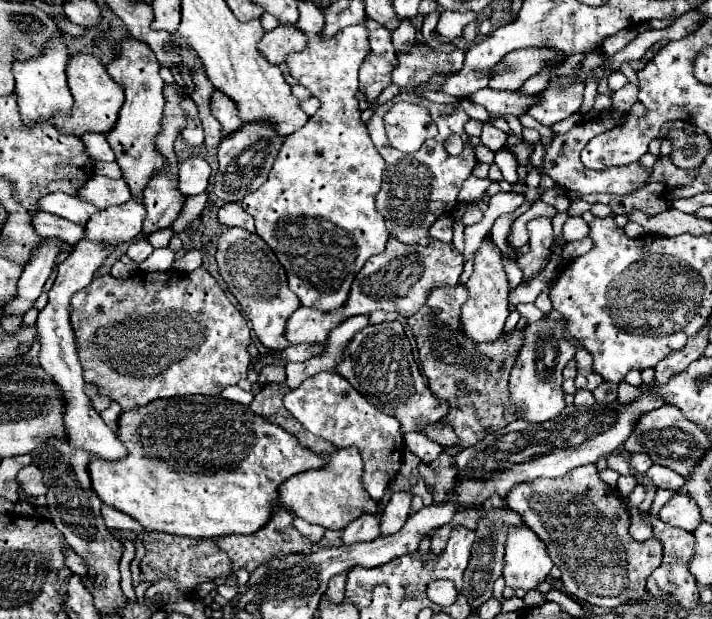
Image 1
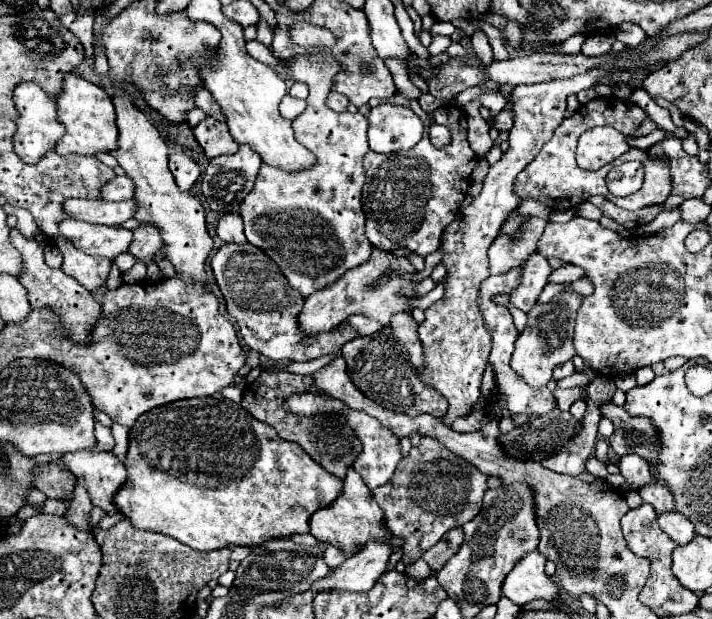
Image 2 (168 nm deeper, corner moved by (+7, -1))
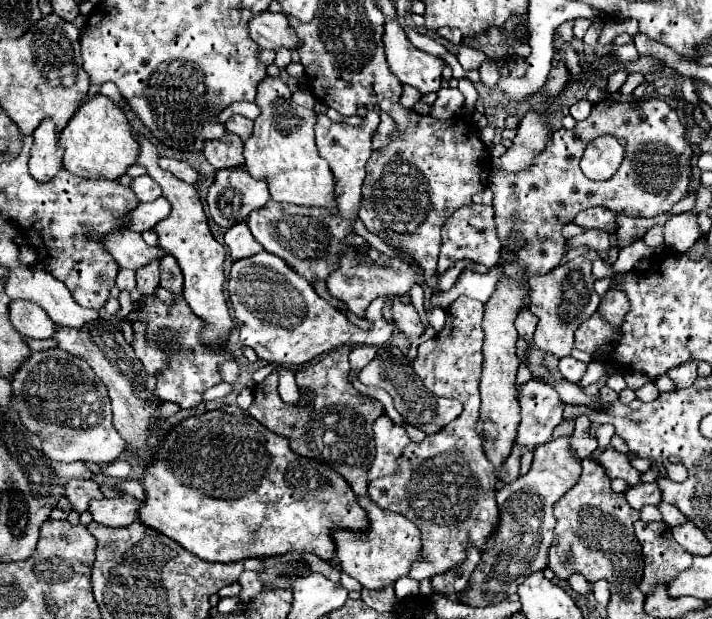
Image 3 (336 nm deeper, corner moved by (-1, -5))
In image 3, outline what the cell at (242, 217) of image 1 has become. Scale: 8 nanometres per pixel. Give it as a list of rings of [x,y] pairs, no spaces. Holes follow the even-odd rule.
[[[245,221],[239,225],[233,225],[225,233],[225,245],[229,247],[233,261],[239,261],[239,259],[245,259],[245,257],[251,257],[251,255],[257,255],[259,251],[263,251],[263,247],[255,241],[255,237],[251,235]]]

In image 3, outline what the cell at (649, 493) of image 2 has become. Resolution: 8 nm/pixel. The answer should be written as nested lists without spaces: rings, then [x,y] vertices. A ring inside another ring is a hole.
[[[661,503],[661,505],[659,505],[659,511],[661,511],[661,515],[663,515],[663,521],[665,521],[667,525],[671,525],[671,527],[687,523],[685,515],[683,515],[683,513],[681,513],[681,511],[679,511],[675,505],[669,505],[669,503]]]

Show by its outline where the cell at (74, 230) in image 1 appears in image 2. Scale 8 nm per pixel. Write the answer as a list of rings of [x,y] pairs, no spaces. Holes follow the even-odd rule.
[[[65,219],[59,225],[59,235],[71,241],[79,251],[87,255],[99,255],[115,259],[119,253],[127,251],[133,233],[107,225],[91,225],[75,219]]]

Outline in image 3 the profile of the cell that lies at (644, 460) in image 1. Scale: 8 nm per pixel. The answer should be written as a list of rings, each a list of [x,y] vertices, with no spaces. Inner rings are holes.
[[[639,483],[635,487],[629,487],[625,497],[627,497],[629,505],[637,511],[645,505],[655,505],[657,507],[661,503],[661,491],[655,483]]]

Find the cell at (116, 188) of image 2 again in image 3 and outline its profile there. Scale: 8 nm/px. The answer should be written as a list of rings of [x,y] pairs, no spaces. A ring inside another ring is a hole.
[[[141,175],[133,179],[131,189],[139,197],[139,201],[155,201],[157,197],[161,197],[161,187],[149,175]]]

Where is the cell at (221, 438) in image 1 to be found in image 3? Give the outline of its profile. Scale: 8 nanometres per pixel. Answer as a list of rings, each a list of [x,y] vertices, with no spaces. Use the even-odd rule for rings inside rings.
[[[229,405],[215,411],[207,411],[203,415],[195,415],[185,419],[183,423],[179,423],[179,427],[175,427],[163,441],[163,445],[159,447],[153,463],[145,469],[145,477],[143,477],[143,485],[145,485],[145,501],[141,505],[141,513],[139,519],[149,525],[151,529],[157,529],[159,533],[167,535],[169,539],[177,541],[183,549],[187,549],[189,553],[197,555],[203,561],[215,561],[215,563],[235,563],[235,561],[243,561],[249,557],[275,557],[275,555],[285,555],[285,553],[315,553],[319,555],[323,561],[333,561],[335,559],[335,541],[333,541],[333,533],[339,529],[345,531],[355,531],[355,533],[363,533],[369,529],[369,519],[367,513],[361,509],[357,495],[353,493],[353,489],[349,487],[349,483],[345,481],[345,477],[341,477],[337,471],[333,471],[331,467],[317,463],[313,459],[301,459],[297,453],[293,453],[289,449],[289,441],[285,437],[279,437],[277,433],[271,433],[269,429],[265,429],[257,419],[253,419],[247,411],[239,409],[237,405]]]

